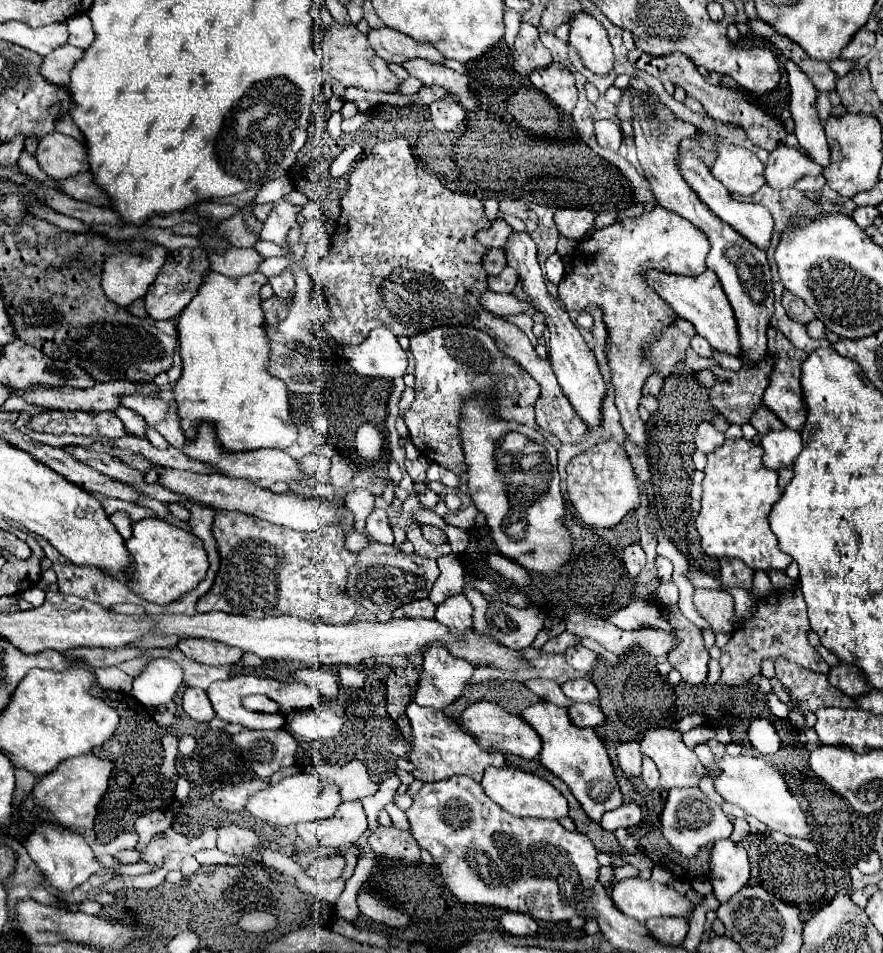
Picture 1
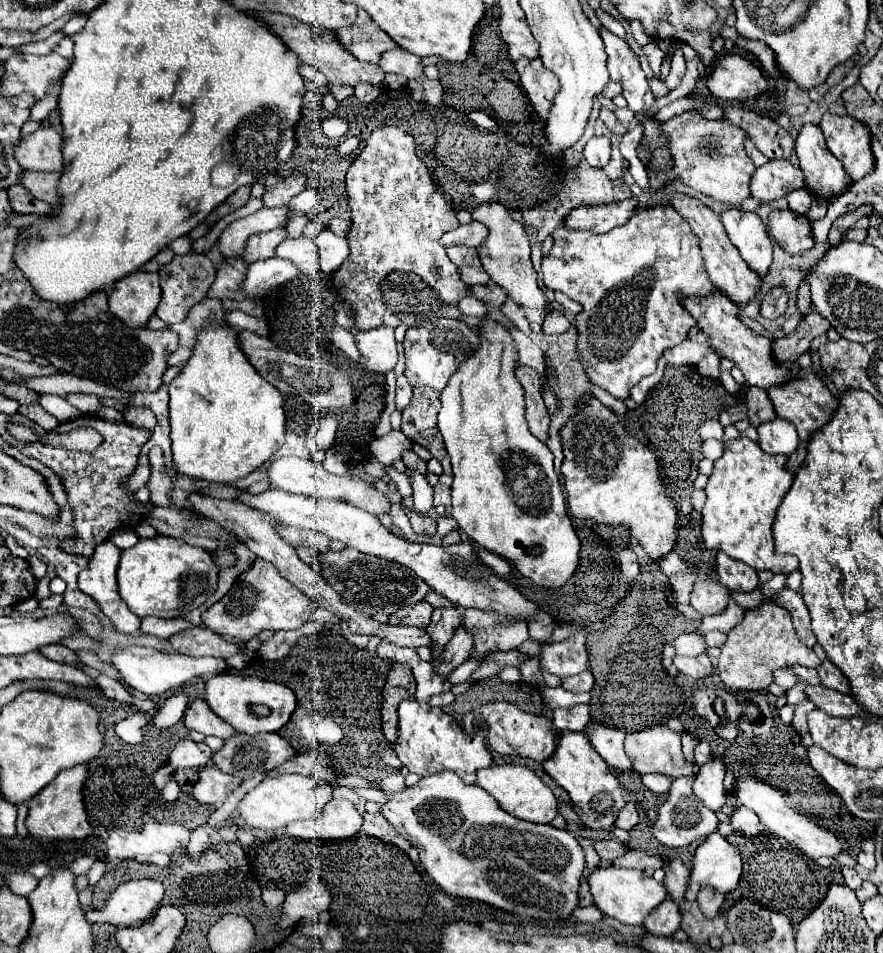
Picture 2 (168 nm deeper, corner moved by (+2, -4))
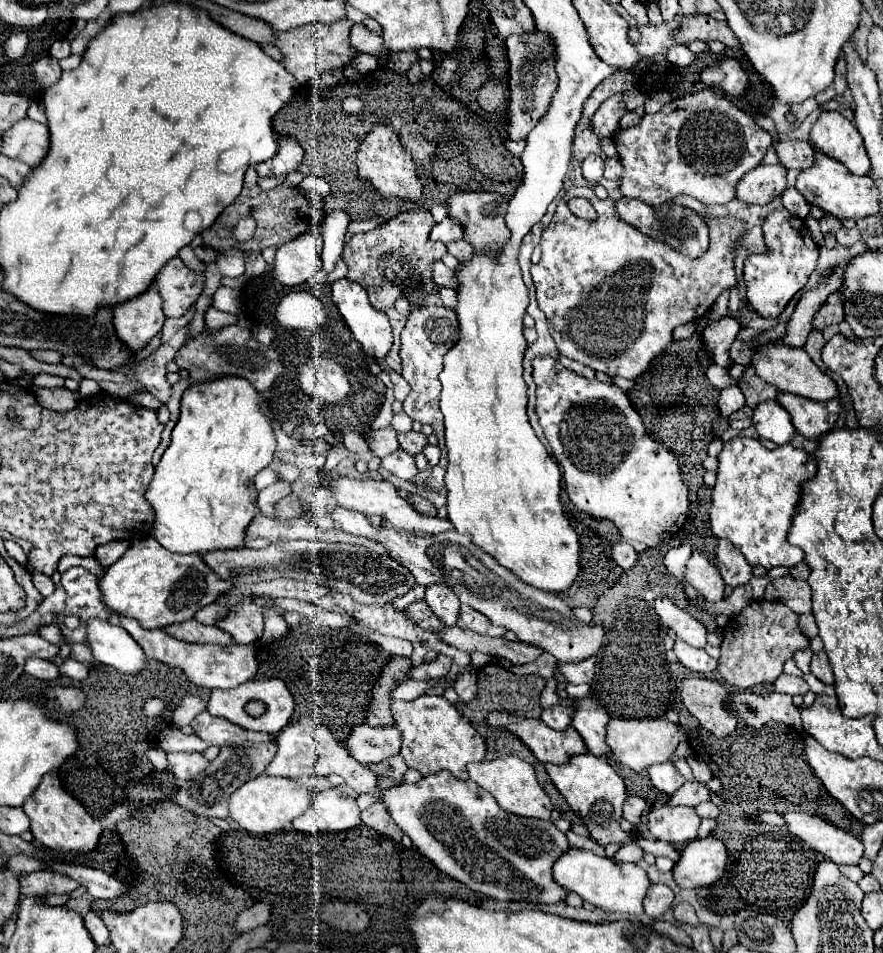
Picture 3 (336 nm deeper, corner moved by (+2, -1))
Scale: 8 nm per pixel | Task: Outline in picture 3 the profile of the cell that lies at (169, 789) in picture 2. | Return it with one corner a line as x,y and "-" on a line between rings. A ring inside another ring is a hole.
149,749
147,755
149,755
155,771
165,771
165,769
169,767
169,763
167,763
167,753
165,753
163,749
153,749
153,751

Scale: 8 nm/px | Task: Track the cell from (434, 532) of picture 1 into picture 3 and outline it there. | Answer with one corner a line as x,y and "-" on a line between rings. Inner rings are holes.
413,495
410,498
410,503
418,512
428,514
427,517
436,516
437,514
437,509
434,505
418,495

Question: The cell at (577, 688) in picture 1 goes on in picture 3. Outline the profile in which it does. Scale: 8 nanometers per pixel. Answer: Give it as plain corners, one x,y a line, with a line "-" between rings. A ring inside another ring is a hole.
589,657
585,661
577,661
577,663
559,665
559,671
567,683
577,683
577,685
591,683
595,677
595,657

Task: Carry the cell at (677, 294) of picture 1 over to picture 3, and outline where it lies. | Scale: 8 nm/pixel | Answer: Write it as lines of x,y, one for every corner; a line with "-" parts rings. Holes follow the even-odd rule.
777,341
763,343
755,349
751,357
751,365
757,371
761,379
765,379
769,385
777,387
777,391
787,391
795,393
813,401
827,401
837,397
837,385
829,375
819,371
819,367
811,361
811,357
797,347
787,347
787,345
777,345

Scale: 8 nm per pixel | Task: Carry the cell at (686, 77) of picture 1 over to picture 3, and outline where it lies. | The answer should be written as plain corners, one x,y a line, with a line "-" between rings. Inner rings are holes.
787,139
787,141
773,141
773,149
779,157
779,161
787,169
805,169
813,163
813,149
807,141

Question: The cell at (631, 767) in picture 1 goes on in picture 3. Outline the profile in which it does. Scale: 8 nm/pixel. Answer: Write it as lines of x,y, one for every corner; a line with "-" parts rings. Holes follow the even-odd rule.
581,699
571,725
579,731
591,755
609,755
609,745
605,745
605,725
609,723
609,719
611,717
607,715
607,711
595,699

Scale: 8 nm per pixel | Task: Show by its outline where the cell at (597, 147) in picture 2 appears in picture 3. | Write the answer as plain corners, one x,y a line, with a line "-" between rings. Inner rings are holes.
591,153
585,161
583,161
583,177
587,181
599,181
603,177
603,159
595,153

